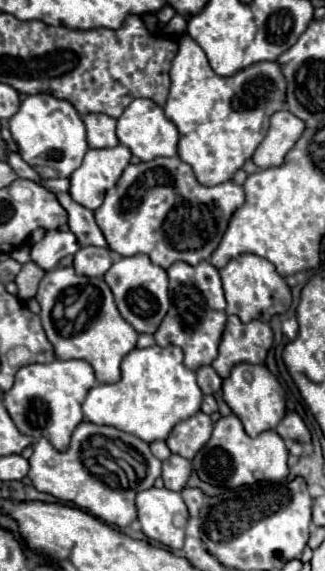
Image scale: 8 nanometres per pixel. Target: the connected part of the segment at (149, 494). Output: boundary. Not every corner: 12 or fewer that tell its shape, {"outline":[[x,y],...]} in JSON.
{"outline":[[149,488],[135,506],[147,538],[183,548],[189,514],[179,492]]}

